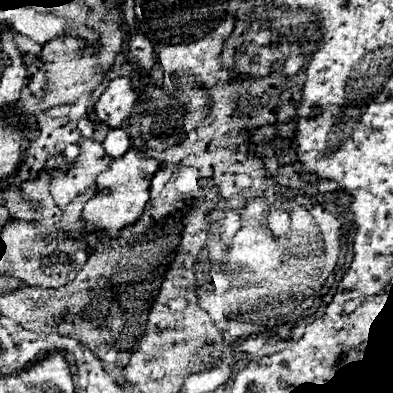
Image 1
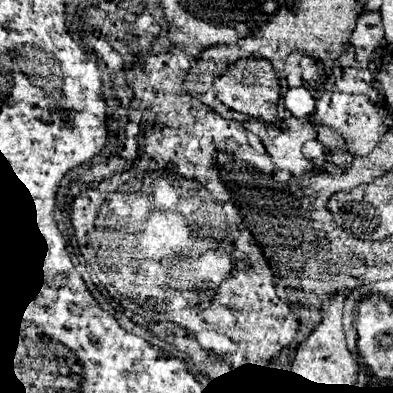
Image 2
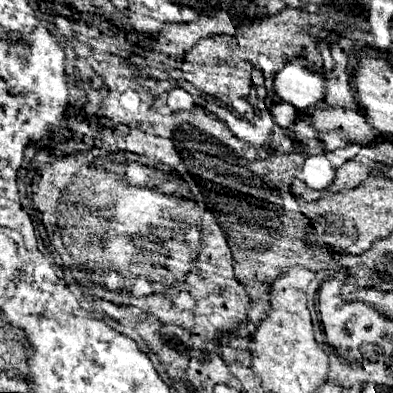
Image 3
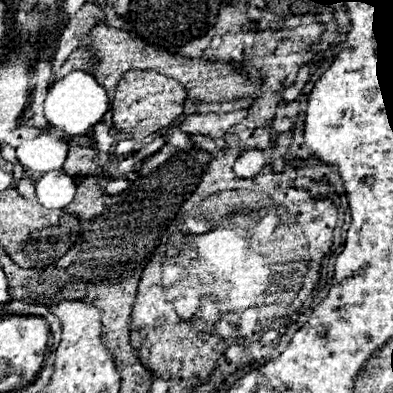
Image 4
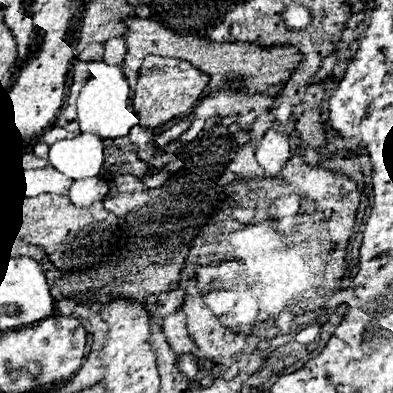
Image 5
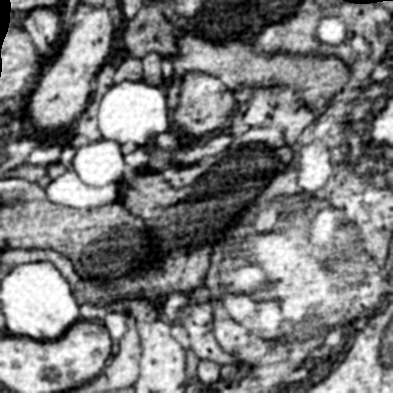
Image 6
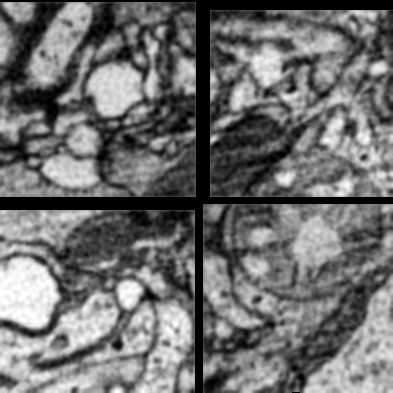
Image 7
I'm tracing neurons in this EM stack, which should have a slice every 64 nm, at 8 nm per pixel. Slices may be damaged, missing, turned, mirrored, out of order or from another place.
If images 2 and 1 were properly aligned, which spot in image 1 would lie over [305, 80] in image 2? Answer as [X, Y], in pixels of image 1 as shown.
[110, 122]

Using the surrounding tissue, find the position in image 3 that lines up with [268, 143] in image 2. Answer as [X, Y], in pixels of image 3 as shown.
[240, 129]

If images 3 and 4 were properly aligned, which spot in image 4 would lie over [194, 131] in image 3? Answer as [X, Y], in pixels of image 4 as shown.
[168, 171]

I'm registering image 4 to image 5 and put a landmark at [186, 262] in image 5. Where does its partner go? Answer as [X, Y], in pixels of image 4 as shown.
[152, 261]

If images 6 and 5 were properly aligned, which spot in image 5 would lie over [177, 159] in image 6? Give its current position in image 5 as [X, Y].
[156, 152]

